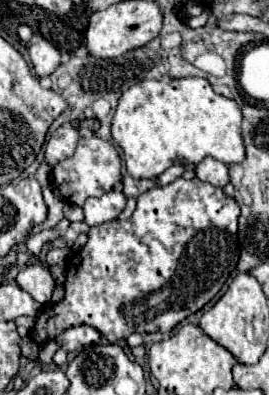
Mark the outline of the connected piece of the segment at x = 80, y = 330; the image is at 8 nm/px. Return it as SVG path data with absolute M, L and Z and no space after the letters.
M81 324L81 326L71 326L67 330L63 330L55 342L65 348L67 352L75 352L87 348L87 346L93 346L93 344L99 343L101 334L93 328L93 326L87 326L87 324Z

